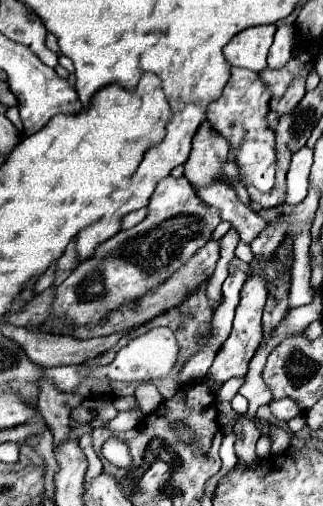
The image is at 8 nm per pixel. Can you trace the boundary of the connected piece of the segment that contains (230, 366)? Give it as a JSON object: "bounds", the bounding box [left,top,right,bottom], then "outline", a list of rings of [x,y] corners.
{"bounds":[208,271,266,381],"outline":[[[254,271],[252,277],[246,279],[242,291],[240,291],[240,303],[236,307],[236,317],[234,317],[234,327],[232,327],[232,333],[230,337],[224,341],[222,349],[216,353],[216,359],[208,371],[208,377],[210,379],[216,379],[216,381],[228,381],[232,377],[240,377],[240,375],[246,375],[248,371],[248,363],[254,355],[254,351],[258,349],[260,341],[262,341],[262,325],[260,325],[260,319],[262,319],[262,311],[264,311],[264,305],[266,305],[266,287],[264,287],[264,279],[262,279],[262,273]]]}

